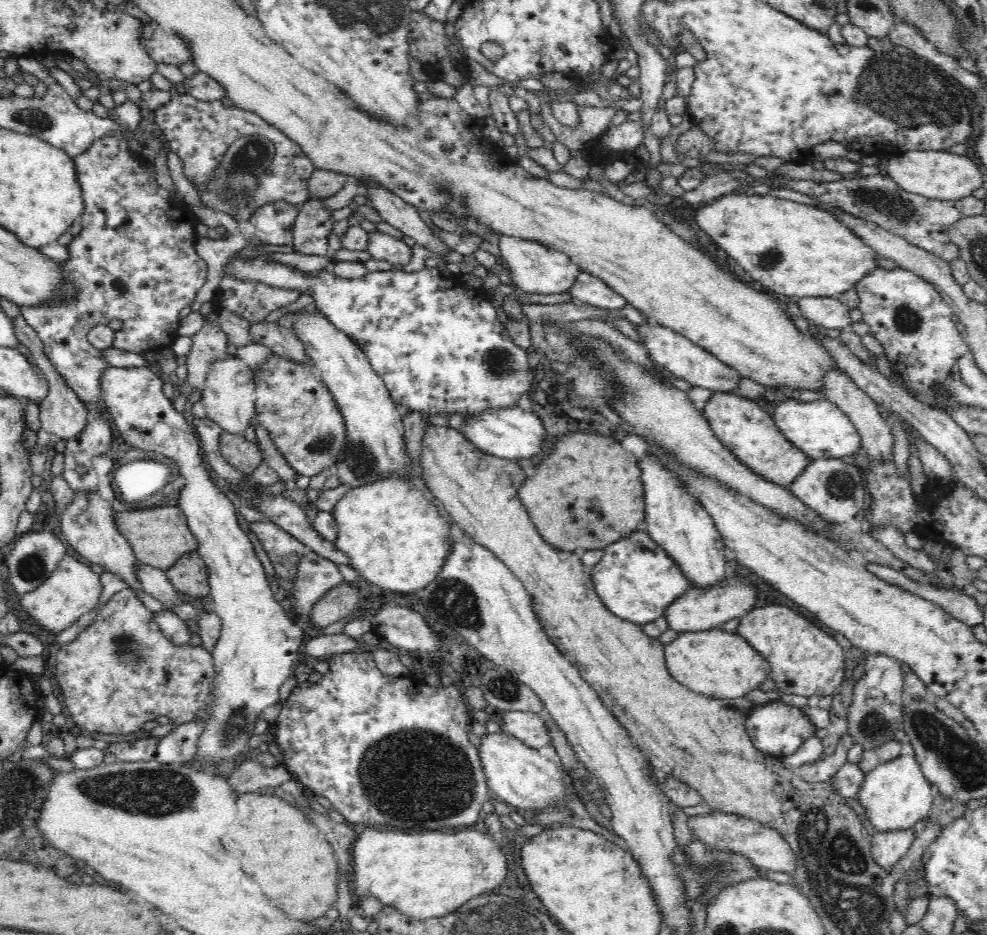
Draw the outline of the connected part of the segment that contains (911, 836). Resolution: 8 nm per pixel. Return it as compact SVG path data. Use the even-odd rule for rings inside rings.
M914 828L876 833L872 837L871 854L874 861L891 872L892 868L910 851L916 838Z

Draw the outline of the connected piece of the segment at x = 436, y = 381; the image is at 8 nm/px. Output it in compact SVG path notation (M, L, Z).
M233 255L230 256L229 262L224 268L224 275L232 275L232 277L236 277L237 279L254 280L276 288L296 289L296 291L300 291L300 294L302 292L310 292L311 296L313 296L316 309L324 314L338 330L347 334L350 340L368 357L372 369L383 379L392 401L397 405L407 406L412 411L422 411L429 415L439 415L438 413L443 412L448 418L450 418L454 412L458 412L464 419L472 418L472 416L476 416L476 413L482 411L514 406L522 395L530 394L534 390L535 385L532 385L534 376L529 376L529 372L532 369L528 363L527 352L514 344L510 335L508 335L500 310L496 310L492 307L492 302L482 294L480 289L472 286L469 288L465 287L462 280L458 280L451 272L446 272L441 267L424 267L417 272L396 271L394 269L388 271L368 271L360 278L345 279L336 276L331 268L327 268L319 273L308 274L295 267L279 262L260 260L259 258L256 258L256 260L243 260L243 258L237 258L237 256Z

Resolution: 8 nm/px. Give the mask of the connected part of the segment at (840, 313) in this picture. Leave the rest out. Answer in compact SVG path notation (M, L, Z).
M808 296L797 300L803 317L814 325L841 330L850 326L850 309L839 299L827 296Z

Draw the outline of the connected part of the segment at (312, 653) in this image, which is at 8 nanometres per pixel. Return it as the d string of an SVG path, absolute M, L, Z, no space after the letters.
M319 634L316 637L309 638L304 644L304 650L307 657L317 660L325 660L332 655L341 655L346 652L354 652L358 649L358 642L345 634Z

